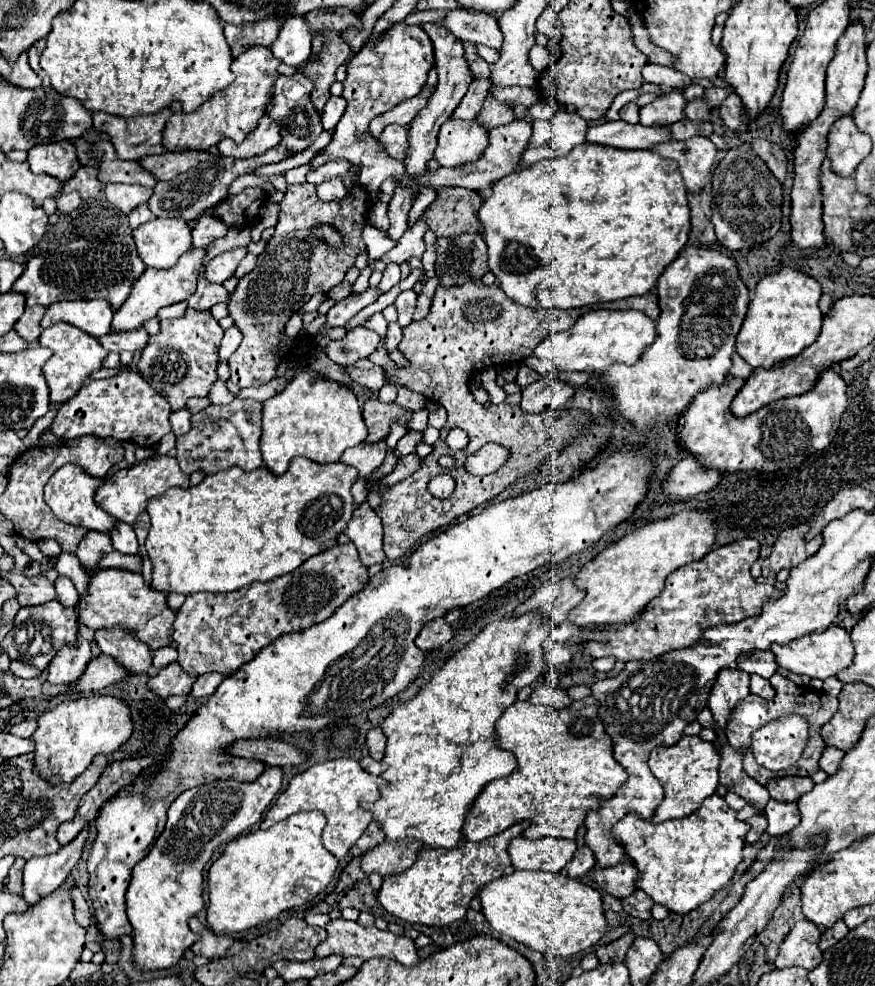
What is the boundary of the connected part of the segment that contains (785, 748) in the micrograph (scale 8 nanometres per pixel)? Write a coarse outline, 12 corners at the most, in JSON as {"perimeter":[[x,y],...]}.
{"perimeter":[[778,718],[758,730],[752,752],[764,768],[798,762],[810,736],[808,718]]}

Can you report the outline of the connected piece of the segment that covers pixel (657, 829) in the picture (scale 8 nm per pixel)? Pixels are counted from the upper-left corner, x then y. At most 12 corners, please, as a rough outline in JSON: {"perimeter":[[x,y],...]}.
{"perimeter":[[714,794],[660,824],[612,832],[638,888],[688,914],[742,862],[748,822]]}

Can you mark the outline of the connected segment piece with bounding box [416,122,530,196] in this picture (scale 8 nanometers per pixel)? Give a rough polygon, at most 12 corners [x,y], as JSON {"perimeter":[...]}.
{"perimeter":[[528,122],[488,132],[484,156],[460,168],[416,176],[416,196],[448,186],[486,190],[516,172],[530,140]]}

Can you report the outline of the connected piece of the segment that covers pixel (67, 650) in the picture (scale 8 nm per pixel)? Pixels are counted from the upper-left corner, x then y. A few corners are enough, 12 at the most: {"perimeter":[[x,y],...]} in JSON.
{"perimeter":[[78,634],[48,666],[48,682],[70,684],[90,662],[90,642]]}

